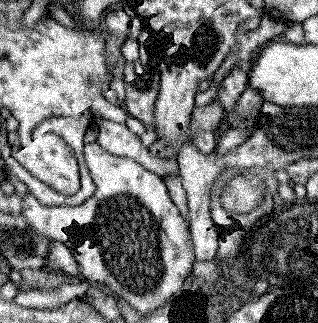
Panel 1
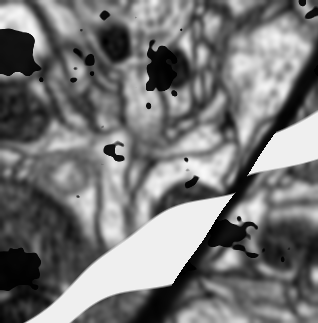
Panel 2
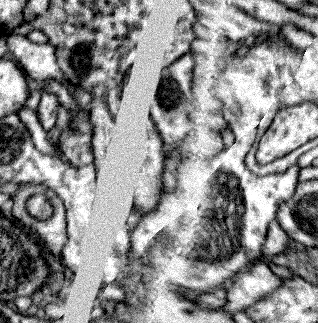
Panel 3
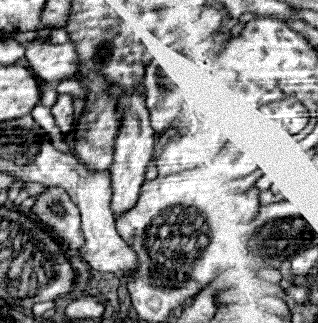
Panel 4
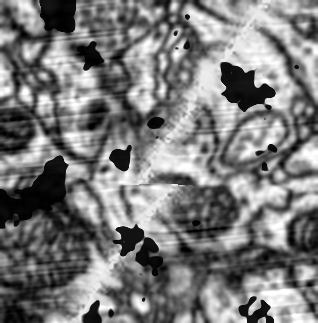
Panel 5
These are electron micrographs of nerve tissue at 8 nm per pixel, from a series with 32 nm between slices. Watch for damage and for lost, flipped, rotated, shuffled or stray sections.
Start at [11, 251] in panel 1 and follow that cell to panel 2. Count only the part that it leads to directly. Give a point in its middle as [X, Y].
[288, 238]

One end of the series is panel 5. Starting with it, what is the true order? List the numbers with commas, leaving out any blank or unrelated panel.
5, 4, 3, 2, 1

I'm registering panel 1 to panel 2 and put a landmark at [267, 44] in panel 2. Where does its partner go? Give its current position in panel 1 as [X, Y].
[69, 50]

